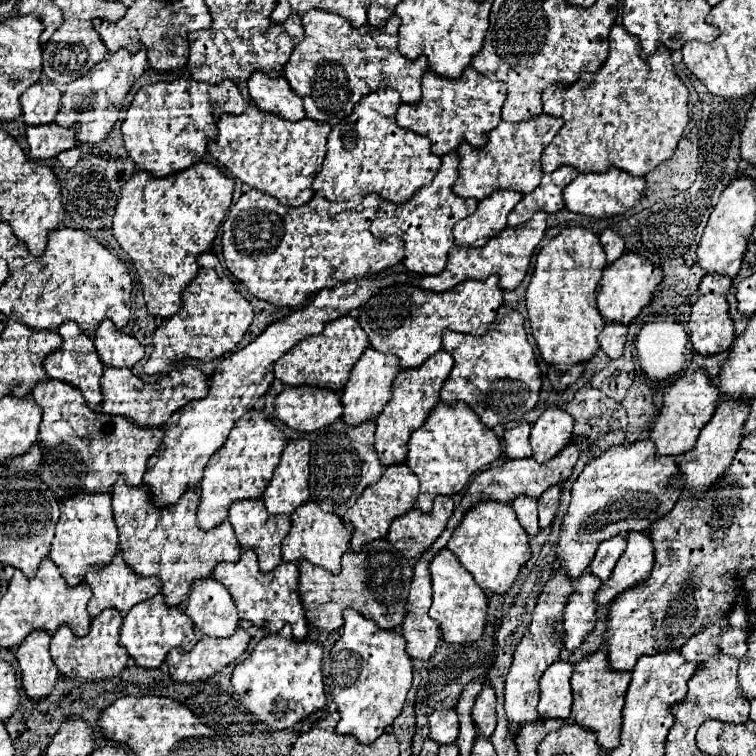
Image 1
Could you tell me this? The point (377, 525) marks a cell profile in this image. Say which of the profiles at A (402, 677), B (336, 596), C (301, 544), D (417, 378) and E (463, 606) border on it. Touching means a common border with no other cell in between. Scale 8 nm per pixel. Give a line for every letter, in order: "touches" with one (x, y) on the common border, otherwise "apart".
A: apart
B: touches (367, 543)
C: touches (352, 529)
D: touches (394, 464)
E: apart

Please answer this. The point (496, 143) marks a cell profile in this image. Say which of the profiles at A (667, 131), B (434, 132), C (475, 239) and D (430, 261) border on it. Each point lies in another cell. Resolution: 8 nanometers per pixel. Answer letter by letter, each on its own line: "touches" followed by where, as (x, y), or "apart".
A: touches (553, 137)
B: touches (486, 142)
C: touches (501, 190)
D: touches (456, 179)

